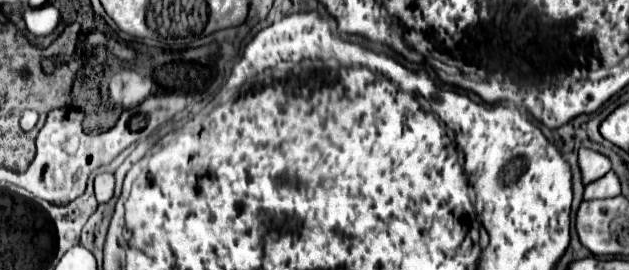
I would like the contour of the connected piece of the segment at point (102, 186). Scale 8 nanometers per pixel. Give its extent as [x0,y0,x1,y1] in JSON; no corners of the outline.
[95,172,115,202]

